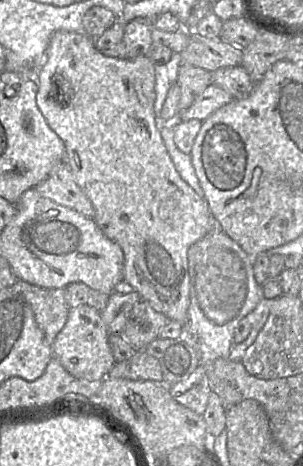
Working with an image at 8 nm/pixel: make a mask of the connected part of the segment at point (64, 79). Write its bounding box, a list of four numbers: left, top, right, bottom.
[33,31,215,325]

